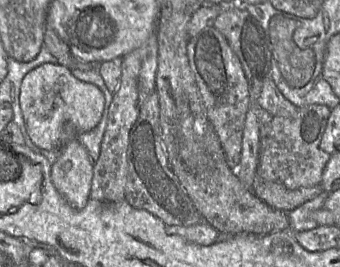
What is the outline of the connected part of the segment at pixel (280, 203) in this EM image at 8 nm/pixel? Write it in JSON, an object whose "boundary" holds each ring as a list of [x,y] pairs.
{"boundary":[[[256,176],[252,190],[266,204],[285,212],[290,212],[323,191],[321,185],[290,190],[281,183],[267,181],[258,176]]]}

